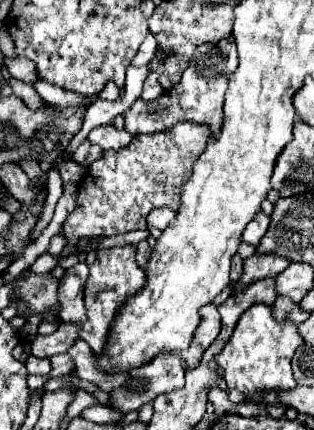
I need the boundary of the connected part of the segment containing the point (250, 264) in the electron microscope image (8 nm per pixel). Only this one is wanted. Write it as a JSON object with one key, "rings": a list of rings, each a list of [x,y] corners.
{"rings":[[[254,253],[252,257],[244,259],[244,275],[242,279],[236,283],[236,291],[242,285],[250,285],[250,281],[258,281],[270,275],[278,275],[282,273],[292,261],[288,261],[286,257],[276,257],[274,253]]]}

